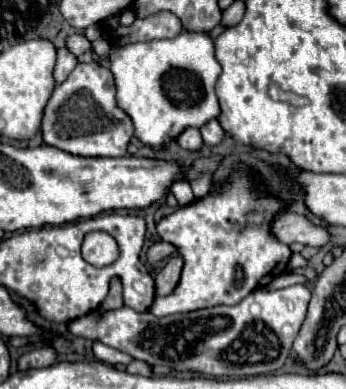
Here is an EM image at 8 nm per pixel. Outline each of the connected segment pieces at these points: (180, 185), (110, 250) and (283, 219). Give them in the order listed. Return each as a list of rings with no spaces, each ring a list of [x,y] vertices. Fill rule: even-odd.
[[[186,180],[176,182],[176,184],[172,186],[172,190],[170,190],[170,192],[176,196],[176,200],[178,200],[178,204],[180,204],[180,206],[188,206],[188,204],[192,204],[192,202],[194,202],[192,188],[190,188],[190,184],[188,184]]]
[[[90,232],[82,242],[82,258],[94,266],[114,264],[118,254],[118,244],[108,232]]]
[[[286,212],[286,214],[276,214],[272,224],[270,224],[270,234],[280,240],[282,244],[292,244],[292,242],[300,242],[306,246],[314,246],[320,248],[328,242],[328,232],[316,224],[312,224],[310,220],[306,220],[304,216]]]

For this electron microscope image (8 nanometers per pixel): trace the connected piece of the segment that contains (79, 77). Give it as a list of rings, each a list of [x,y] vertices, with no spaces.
[[[96,60],[78,64],[70,76],[54,88],[44,108],[40,134],[46,144],[74,156],[126,156],[134,136],[134,122],[116,102],[114,74]]]

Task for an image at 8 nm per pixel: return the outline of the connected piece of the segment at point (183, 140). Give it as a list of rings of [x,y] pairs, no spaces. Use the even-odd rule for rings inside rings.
[[[186,128],[178,138],[176,142],[186,148],[186,150],[200,150],[202,146],[202,138],[200,138],[200,130],[198,128]]]

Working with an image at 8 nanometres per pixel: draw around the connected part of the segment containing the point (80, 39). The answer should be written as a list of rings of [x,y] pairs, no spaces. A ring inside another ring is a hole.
[[[74,34],[74,36],[70,36],[70,38],[66,40],[66,48],[68,48],[72,54],[80,56],[80,54],[92,50],[92,44],[90,44],[90,40],[88,40],[84,34]]]

